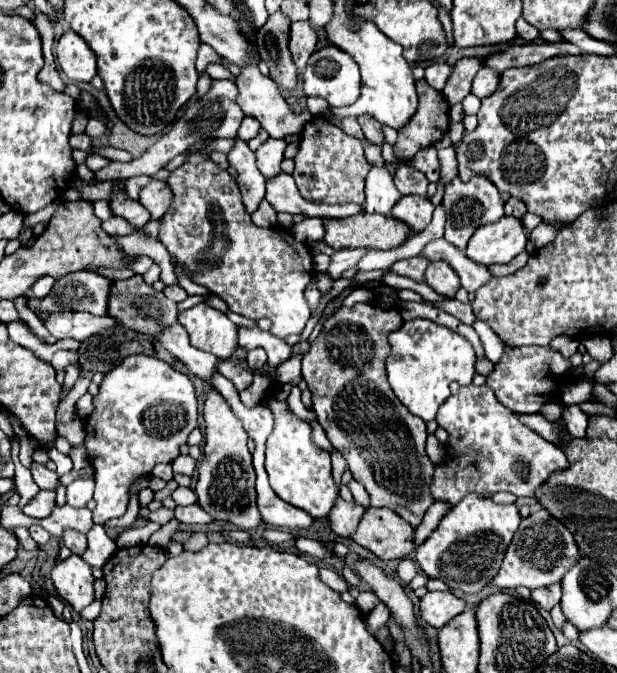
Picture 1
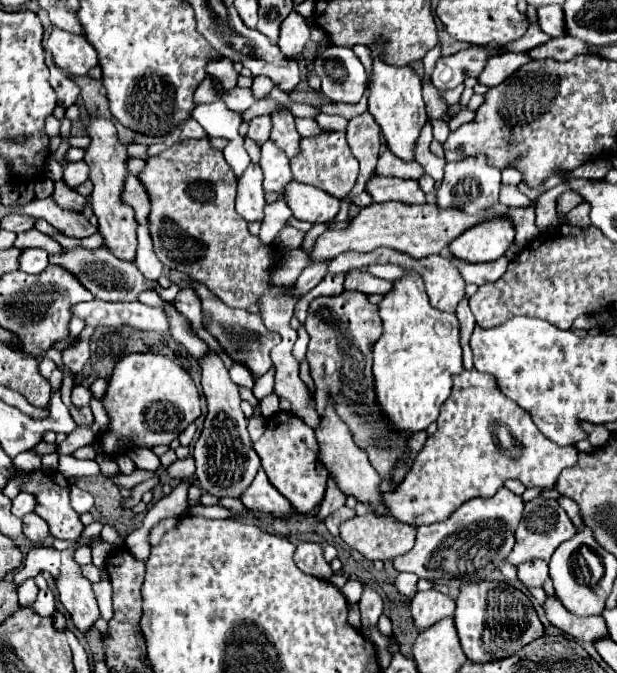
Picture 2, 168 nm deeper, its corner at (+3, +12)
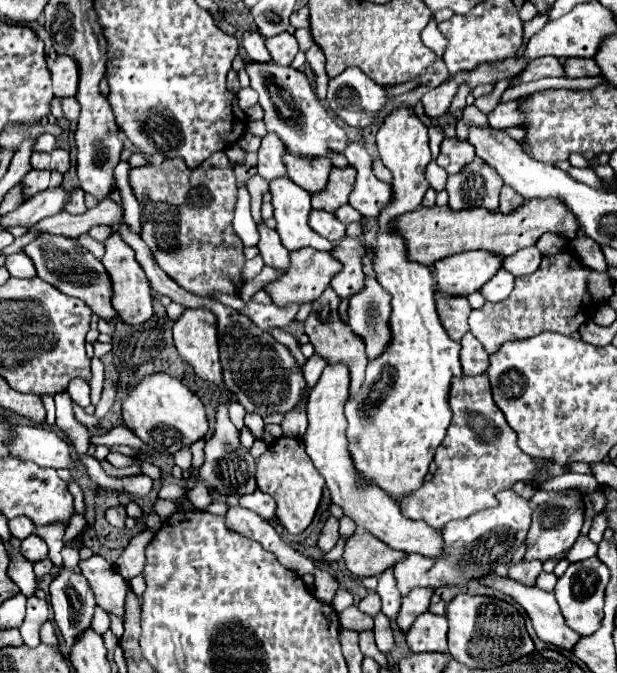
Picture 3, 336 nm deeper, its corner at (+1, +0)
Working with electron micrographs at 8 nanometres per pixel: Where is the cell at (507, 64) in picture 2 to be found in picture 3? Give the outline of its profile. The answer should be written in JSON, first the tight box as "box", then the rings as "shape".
{"box":[510,56,564,84],"shape":[[[544,56],[544,58],[532,60],[524,72],[520,72],[518,76],[514,76],[510,80],[510,84],[532,82],[532,80],[540,80],[540,78],[546,78],[546,76],[564,76],[560,60],[556,60],[552,56]]]}

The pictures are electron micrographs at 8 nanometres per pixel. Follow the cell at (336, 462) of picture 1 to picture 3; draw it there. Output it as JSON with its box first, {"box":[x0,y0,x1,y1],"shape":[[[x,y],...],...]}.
{"box":[318,516,340,552],"shape":[[[330,516],[330,518],[326,520],[326,524],[324,524],[324,528],[322,528],[320,538],[318,538],[318,546],[320,546],[320,550],[330,552],[330,550],[336,546],[338,538],[340,538],[340,534],[338,534],[338,518]]]}

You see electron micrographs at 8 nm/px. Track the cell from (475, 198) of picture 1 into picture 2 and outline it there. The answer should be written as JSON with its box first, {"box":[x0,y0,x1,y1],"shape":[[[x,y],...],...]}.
{"box":[436,156,500,212],"shape":[[[468,156],[458,162],[448,162],[444,168],[444,182],[436,192],[436,202],[440,208],[458,208],[464,212],[490,210],[498,204],[500,192],[500,170],[490,166],[486,156]]]}

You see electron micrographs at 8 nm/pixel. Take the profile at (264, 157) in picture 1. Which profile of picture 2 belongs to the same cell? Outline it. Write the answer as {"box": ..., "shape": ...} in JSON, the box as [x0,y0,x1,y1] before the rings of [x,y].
{"box":[260,142,292,196],"shape":[[[266,142],[262,146],[260,168],[264,172],[264,190],[272,190],[278,196],[284,196],[286,186],[292,182],[292,170],[288,156],[274,142]]]}

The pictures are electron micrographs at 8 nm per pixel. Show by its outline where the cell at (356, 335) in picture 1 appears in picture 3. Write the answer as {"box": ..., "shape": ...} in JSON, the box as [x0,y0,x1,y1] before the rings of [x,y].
{"box":[304,288,368,394],"shape":[[[326,288],[324,294],[314,302],[310,316],[304,322],[304,330],[316,350],[316,354],[320,358],[326,360],[326,364],[346,364],[350,370],[350,394],[356,394],[360,390],[360,386],[364,384],[364,370],[368,364],[368,354],[364,348],[364,340],[360,336],[356,336],[348,322],[344,322],[338,314],[338,294],[332,288]]]}

